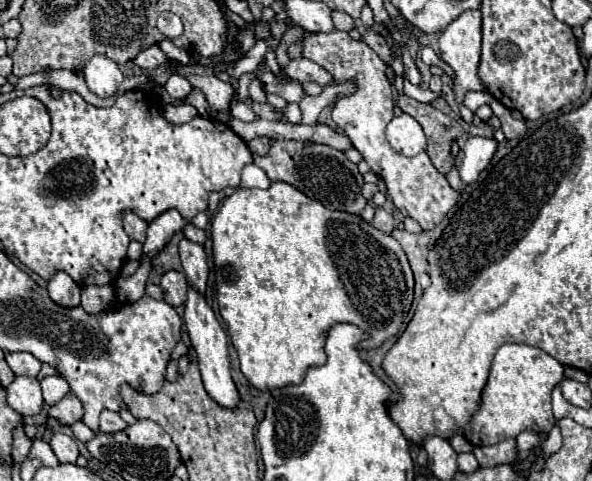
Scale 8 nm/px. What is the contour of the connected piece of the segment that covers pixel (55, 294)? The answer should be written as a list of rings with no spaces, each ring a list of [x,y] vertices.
[[[56,273],[48,281],[48,295],[60,307],[78,307],[80,305],[80,287],[66,273]]]

